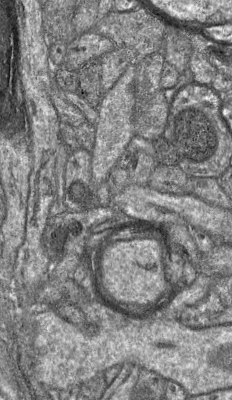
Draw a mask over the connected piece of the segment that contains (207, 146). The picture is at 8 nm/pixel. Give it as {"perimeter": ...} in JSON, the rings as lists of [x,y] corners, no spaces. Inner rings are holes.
{"perimeter":[[[185,110],[176,119],[174,143],[163,137],[152,143],[157,163],[175,166],[182,158],[197,162],[208,159],[216,149],[216,136],[210,122],[201,112]]]}

